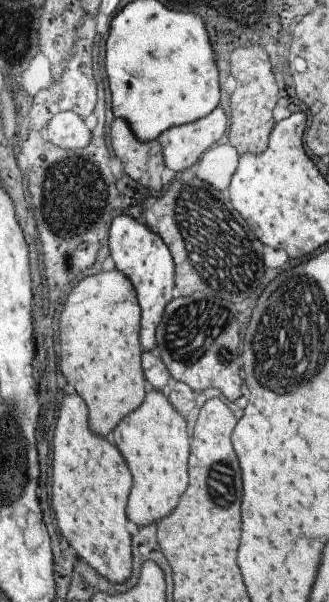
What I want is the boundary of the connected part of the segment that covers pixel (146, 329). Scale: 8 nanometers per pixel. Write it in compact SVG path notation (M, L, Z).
M125 214L115 215L106 233L109 256L114 262L114 268L124 274L134 288L137 304L140 308L139 342L147 352L149 348L155 346L155 340L153 340L155 326L161 318L163 308L172 299L173 270L175 270L173 258L170 250L157 234Z

